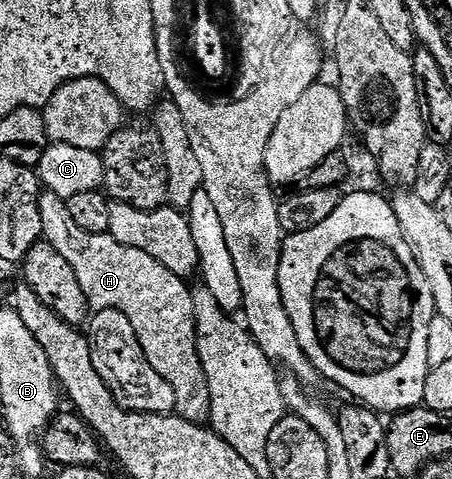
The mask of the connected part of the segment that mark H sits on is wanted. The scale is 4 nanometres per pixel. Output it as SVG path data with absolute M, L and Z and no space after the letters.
M48 191L42 192L40 197L40 219L41 219L41 233L42 238L48 242L49 245L55 247L55 251L62 255L63 259L67 260L67 263L71 264L71 267L75 270L75 275L78 276L79 285L83 289L84 295L88 299L90 310L97 312L99 310L121 310L127 319L131 322L131 327L135 330L136 338L141 341L141 346L145 352L145 358L147 363L151 363L151 367L155 367L155 371L159 371L159 375L163 375L163 379L167 379L167 383L171 383L171 387L175 391L177 396L176 412L188 421L196 421L198 423L208 422L209 412L211 411L211 387L207 387L207 375L203 371L203 363L199 359L199 351L197 350L197 320L195 319L195 303L193 302L193 295L190 286L179 276L178 273L172 273L168 271L167 267L159 263L143 251L141 248L131 248L126 245L117 243L116 240L109 234L97 234L93 232L84 231L83 227L79 227L75 219L72 218L68 202L55 193Z

